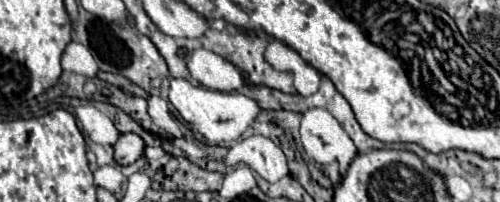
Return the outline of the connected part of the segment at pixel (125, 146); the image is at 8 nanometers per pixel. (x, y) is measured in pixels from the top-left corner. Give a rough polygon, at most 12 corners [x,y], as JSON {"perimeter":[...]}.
{"perimeter":[[120,134],[114,160],[134,164],[144,152],[144,140],[136,134]]}

